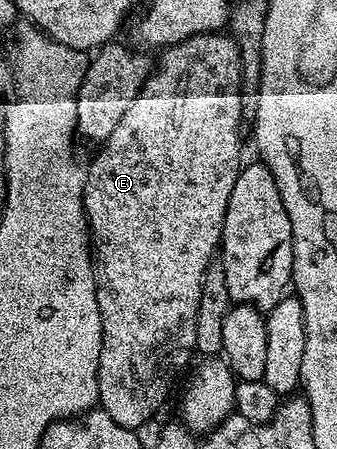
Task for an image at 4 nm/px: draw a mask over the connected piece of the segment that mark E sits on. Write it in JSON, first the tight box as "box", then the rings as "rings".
{"box":[85,31,241,430],"rings":[[[220,31],[205,32],[189,40],[166,47],[160,53],[161,61],[156,61],[149,79],[141,88],[141,93],[131,102],[127,114],[119,118],[119,126],[100,145],[97,157],[88,161],[85,174],[85,218],[89,225],[91,251],[95,257],[97,273],[97,301],[99,318],[103,330],[103,342],[99,350],[99,370],[97,371],[97,398],[100,411],[106,412],[119,426],[141,430],[141,427],[161,408],[161,403],[169,396],[173,379],[190,367],[189,359],[195,356],[195,318],[199,314],[199,290],[203,286],[203,274],[209,264],[214,263],[221,246],[221,231],[227,214],[227,202],[231,190],[241,173],[241,52],[232,35]]]}

